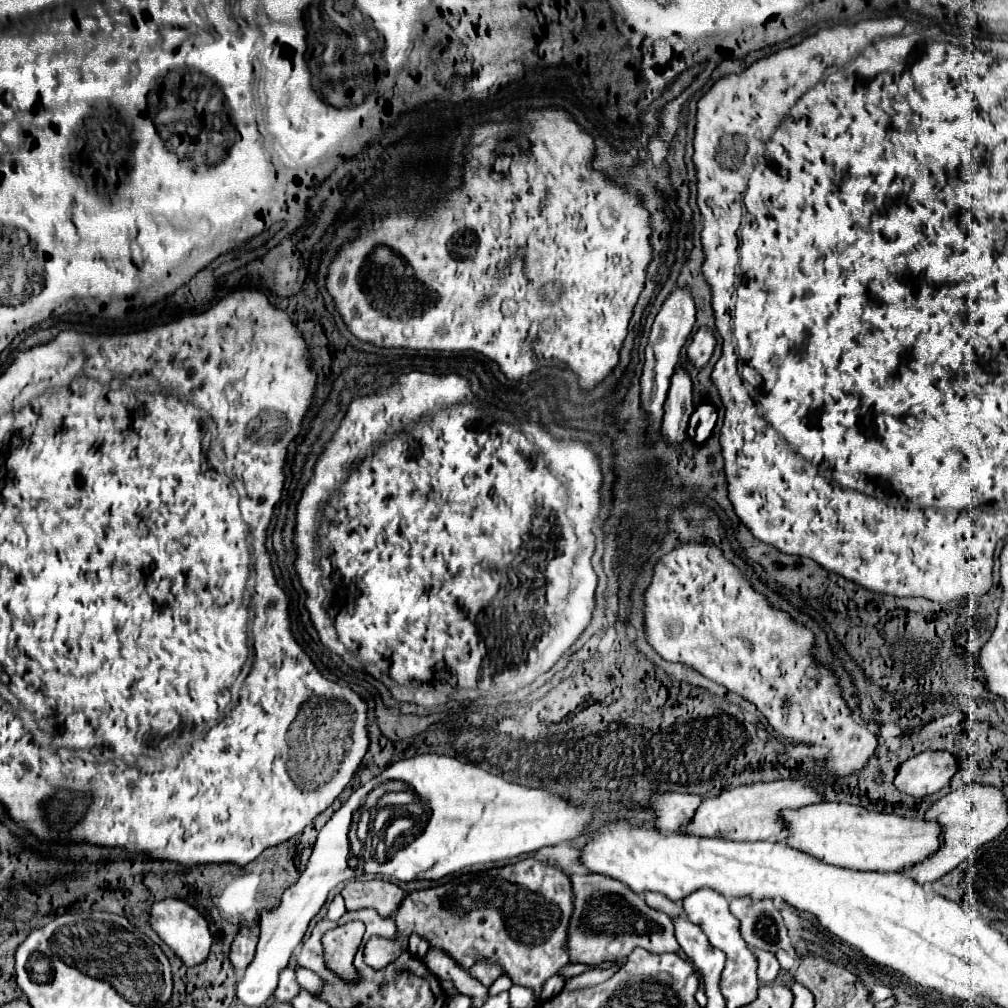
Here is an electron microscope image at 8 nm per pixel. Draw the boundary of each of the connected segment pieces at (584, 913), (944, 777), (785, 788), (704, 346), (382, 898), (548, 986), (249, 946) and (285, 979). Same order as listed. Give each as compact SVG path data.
M585 873L569 875L575 891L575 911L569 925L567 951L571 963L603 963L625 959L635 947L643 947L651 953L677 953L679 943L673 935L671 919L645 905L643 895L633 893L621 881L605 875Z
M923 751L899 767L895 787L911 797L933 795L949 785L955 771L957 761L949 751Z
M781 779L771 783L755 783L741 785L731 791L723 791L713 799L703 799L697 809L693 821L687 825L685 833L701 835L701 837L721 837L729 841L759 841L773 839L781 829L781 809L799 809L801 805L815 805L817 801L825 801L811 785L799 779Z
M699 327L697 333L693 335L693 341L687 349L687 359L695 365L695 367L703 367L711 355L713 355L713 349L715 349L715 335L709 327Z
M371 879L371 881L349 881L349 885L341 891L345 905L349 911L359 911L365 907L373 907L379 915L389 917L399 907L401 899L405 897L403 889L393 885L391 881Z
M559 975L551 977L549 981L545 981L545 989L541 989L541 1001L555 997L561 989L563 989L563 979Z
M241 929L229 949L229 961L235 969L245 969L255 955L255 945L257 945L257 935L251 929Z
M283 969L283 971L281 971L281 977L279 977L279 985L277 985L273 997L275 997L277 1001L287 1003L287 1001L291 1001L297 993L299 993L299 985L297 985L297 981L295 981L295 971L293 971L293 969Z

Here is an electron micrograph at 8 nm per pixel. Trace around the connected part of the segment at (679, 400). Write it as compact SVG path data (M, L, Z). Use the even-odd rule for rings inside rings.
M677 367L673 373L673 381L669 385L669 393L665 399L665 415L663 415L663 435L679 443L685 439L687 423L693 413L693 383L685 367Z

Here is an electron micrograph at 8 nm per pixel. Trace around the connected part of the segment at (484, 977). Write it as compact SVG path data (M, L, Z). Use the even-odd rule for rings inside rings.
M479 961L477 965L473 965L473 969L469 969L469 975L475 977L477 981L481 981L485 987L491 985L495 979L499 979L501 975L505 975L505 971L501 969L501 965L491 963L491 961Z

